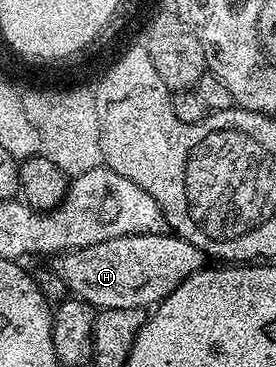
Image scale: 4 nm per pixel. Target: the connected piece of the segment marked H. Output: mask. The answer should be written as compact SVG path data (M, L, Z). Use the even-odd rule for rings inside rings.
M132 234L129 238L102 240L102 244L90 244L81 250L69 250L57 254L51 259L50 269L66 284L66 288L75 297L81 298L92 306L105 310L144 310L159 304L164 298L169 298L174 290L184 283L187 278L205 269L206 256L197 246L190 244L184 238L175 234Z

